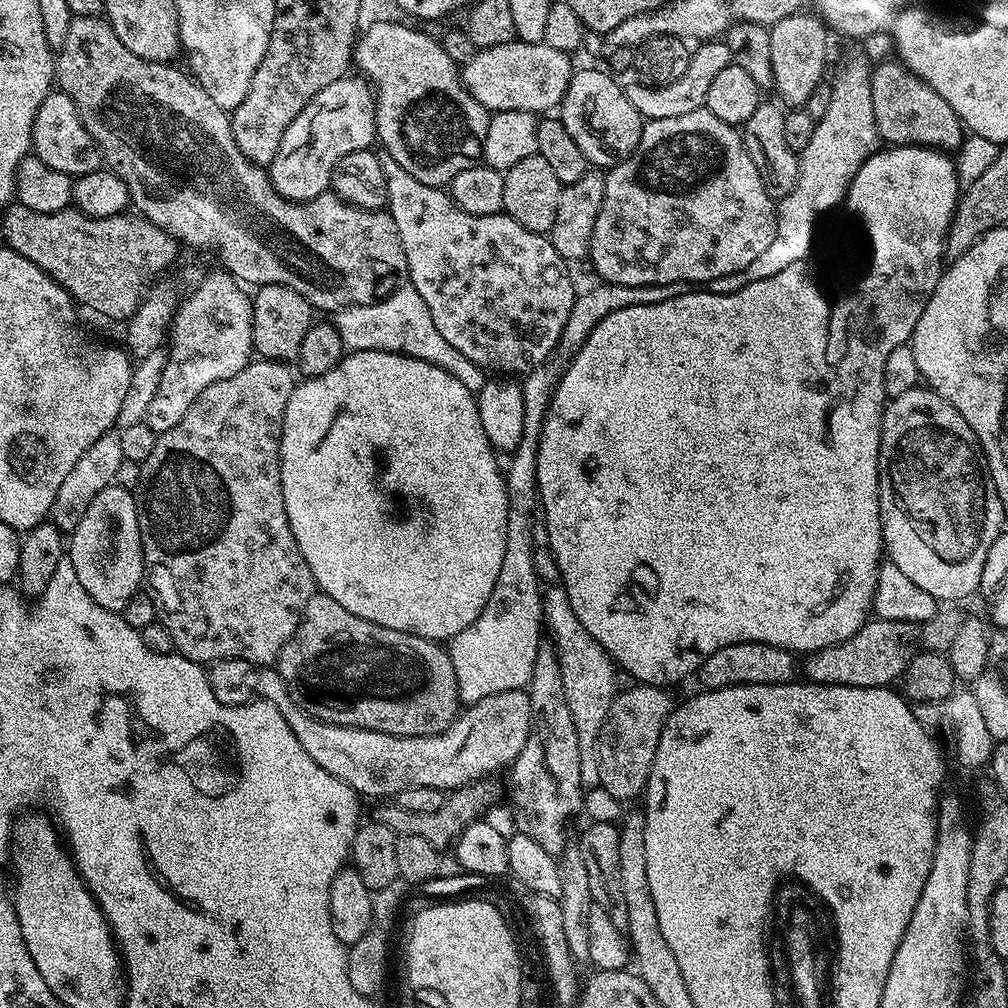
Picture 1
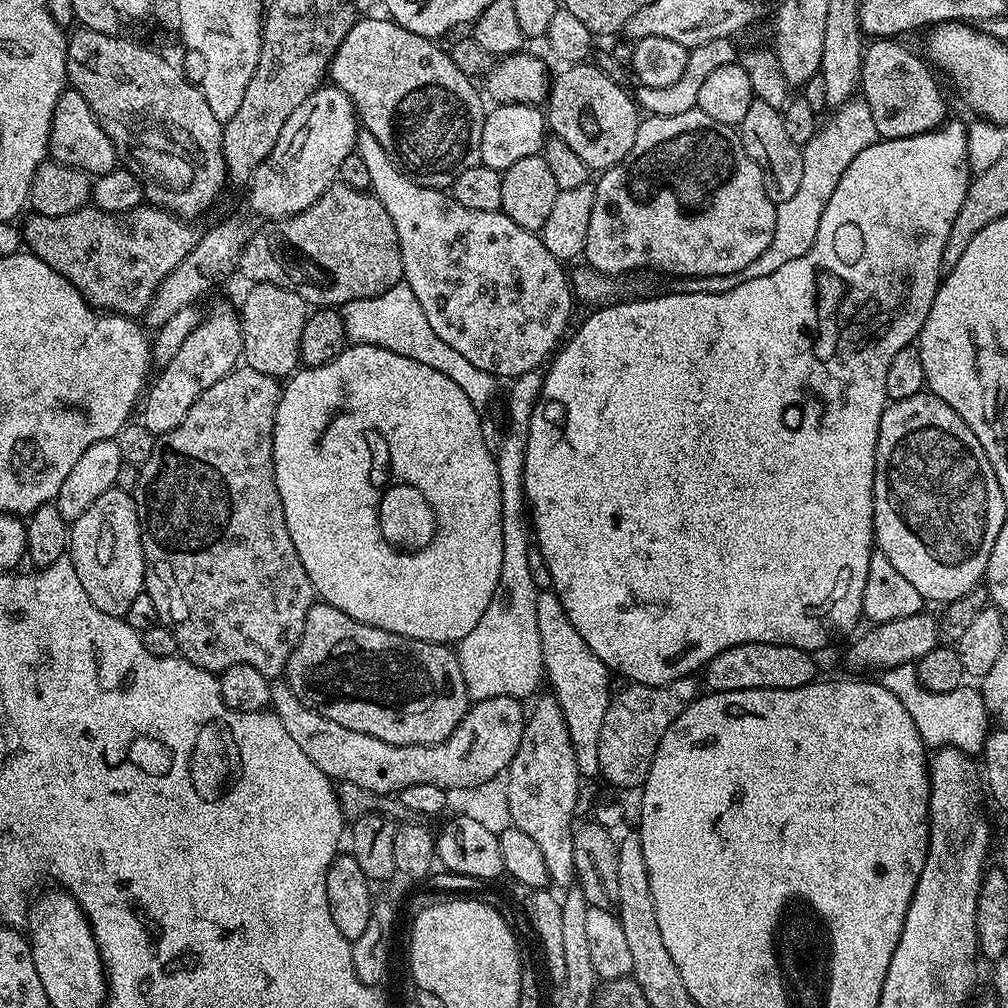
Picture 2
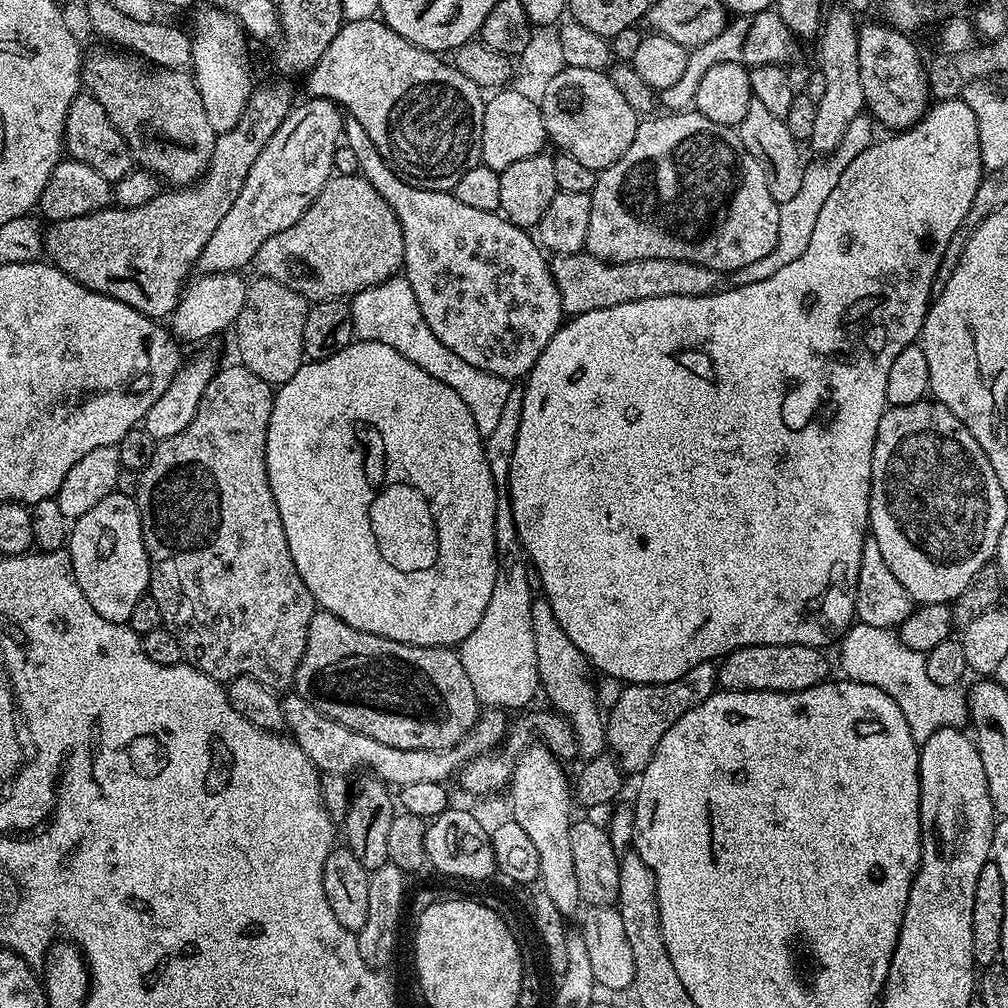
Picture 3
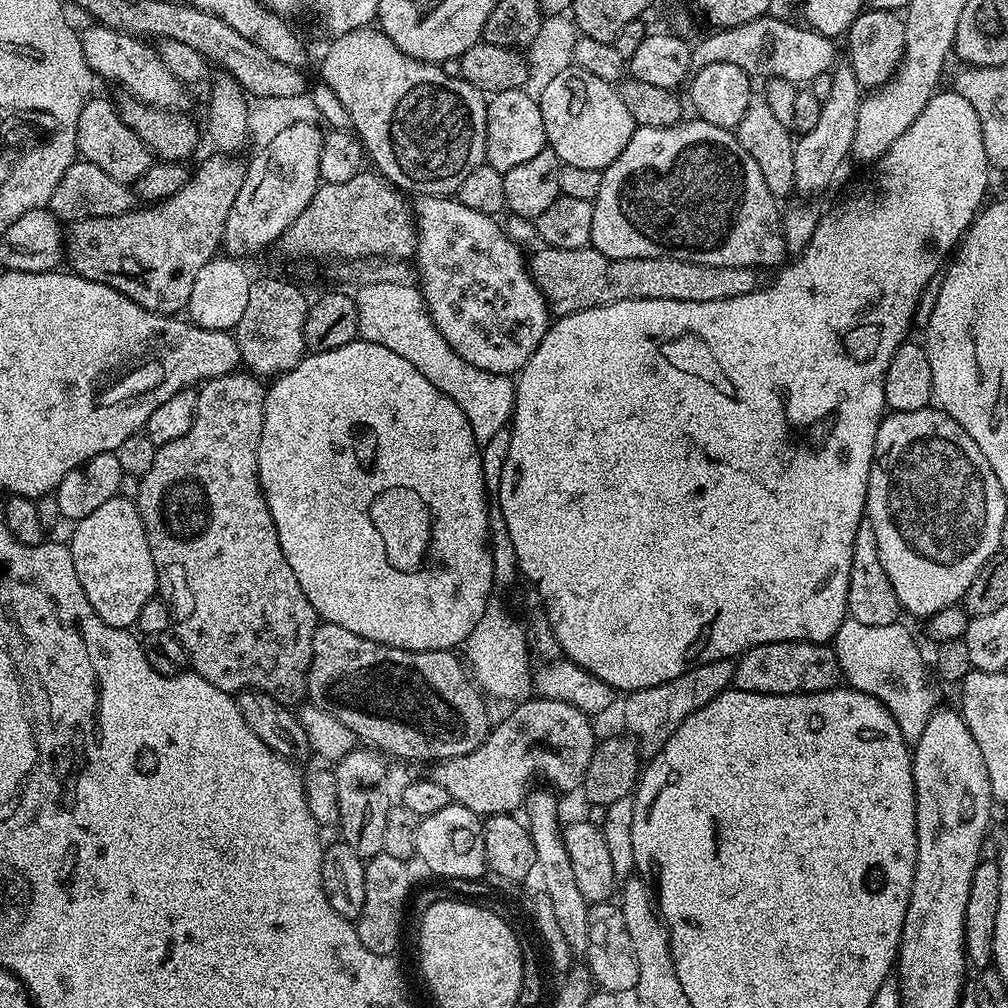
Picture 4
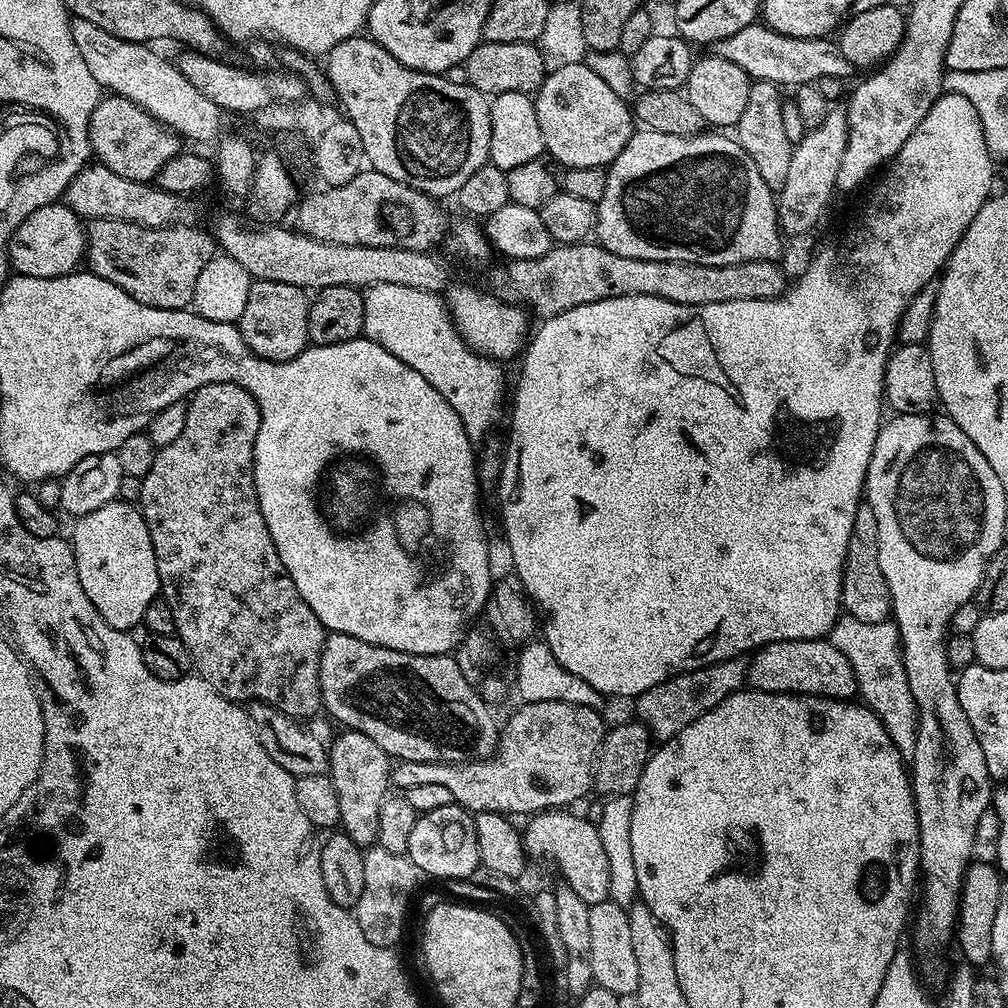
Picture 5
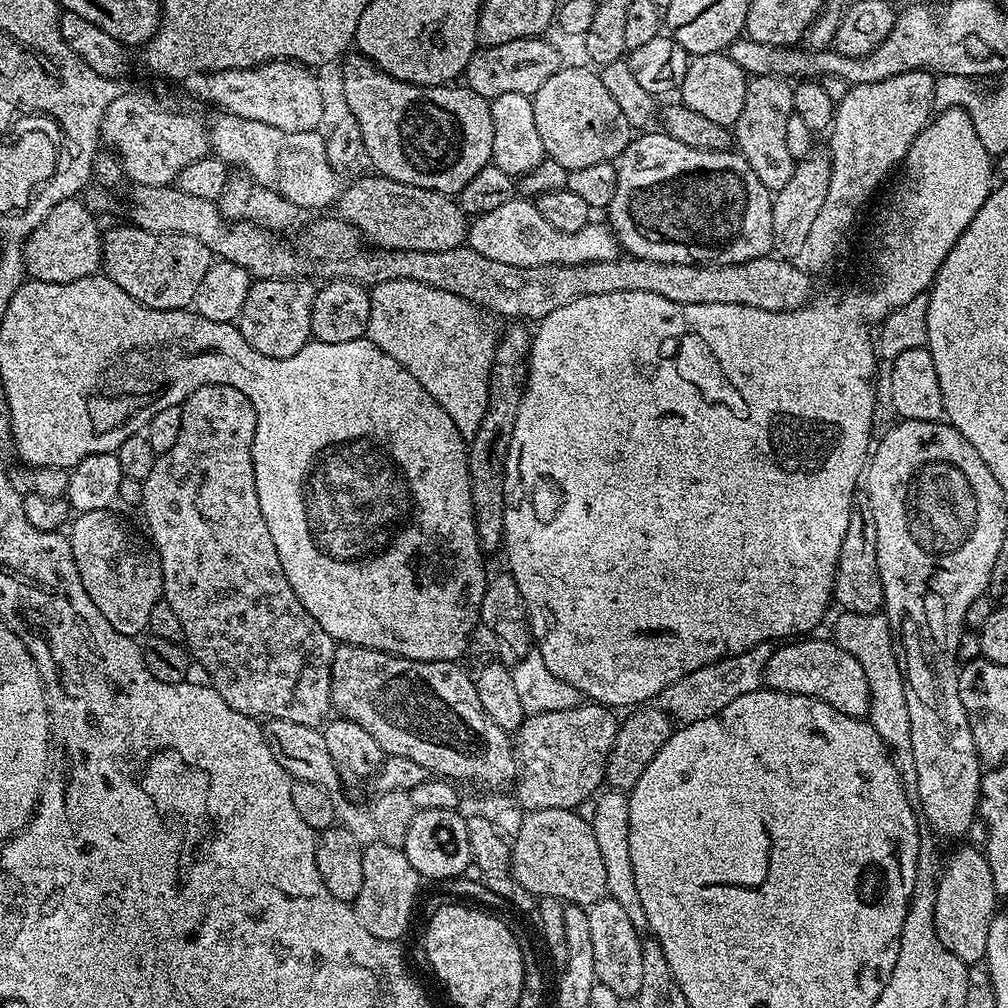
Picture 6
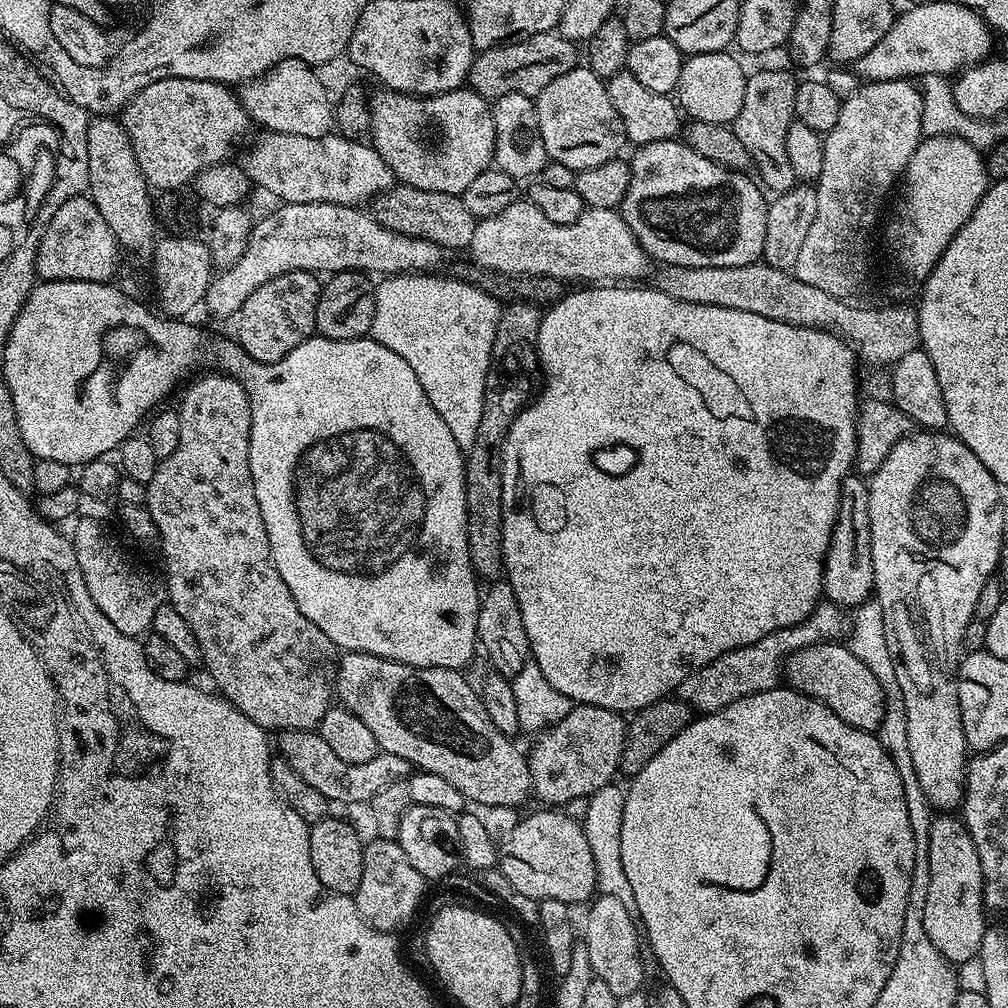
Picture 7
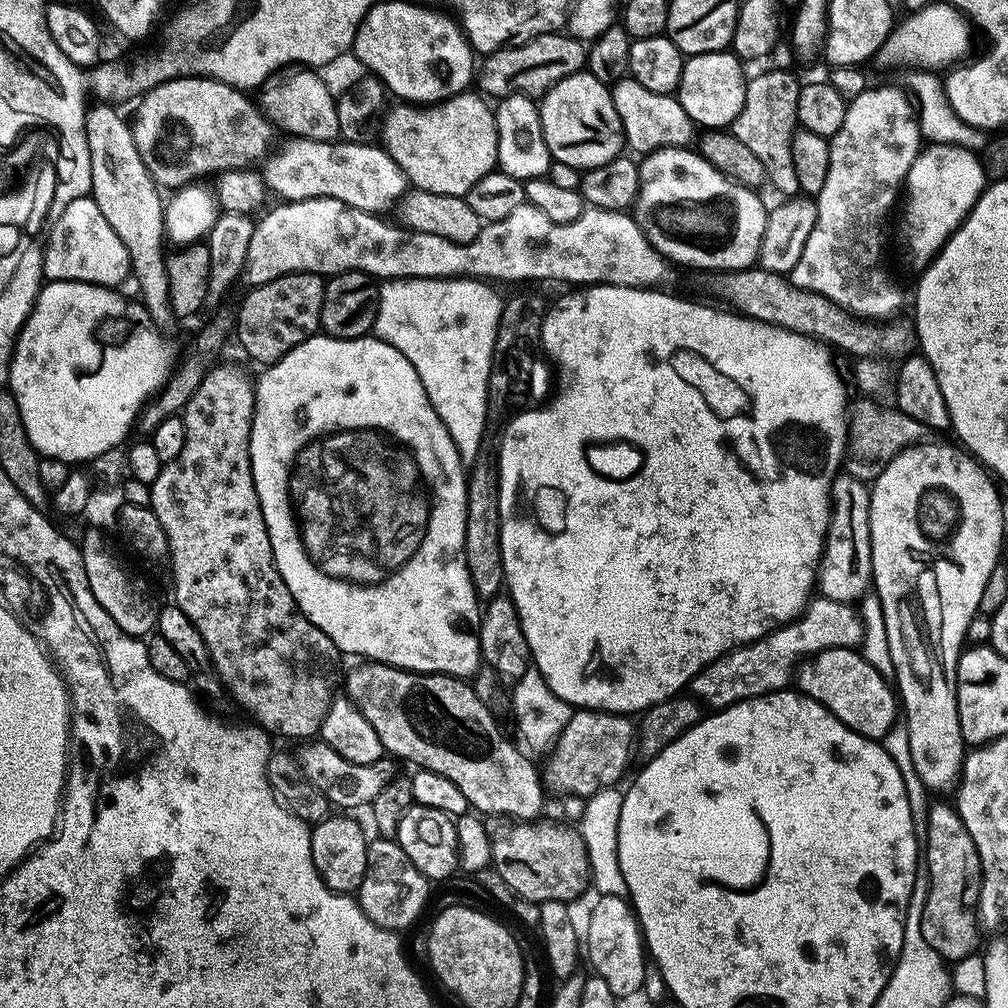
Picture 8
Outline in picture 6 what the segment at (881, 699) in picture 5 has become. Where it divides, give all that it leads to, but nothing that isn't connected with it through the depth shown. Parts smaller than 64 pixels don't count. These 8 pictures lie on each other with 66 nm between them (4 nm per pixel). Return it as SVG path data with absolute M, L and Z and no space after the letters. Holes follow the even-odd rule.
M857 612L839 613L834 624L832 638L836 644L857 658L866 675L871 702L867 720L878 731L887 745L905 792L918 792L918 774L913 768L913 750L910 739L910 714L906 705L904 676L901 674L899 657L888 618L883 613L870 615Z

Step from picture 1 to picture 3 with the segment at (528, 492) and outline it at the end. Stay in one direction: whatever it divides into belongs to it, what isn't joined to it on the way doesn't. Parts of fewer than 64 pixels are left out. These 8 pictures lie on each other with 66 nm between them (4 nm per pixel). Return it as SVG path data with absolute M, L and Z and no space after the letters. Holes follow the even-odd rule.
M513 386L510 390L510 398L506 398L506 406L502 409L502 418L498 421L498 427L494 434L490 434L484 441L486 450L486 462L490 466L490 474L496 483L496 554L498 567L496 581L494 582L494 594L490 594L490 606L486 606L486 614L482 614L482 622L470 630L470 634L460 645L460 661L470 678L470 686L474 686L476 699L484 706L499 706L501 709L516 708L519 704L528 704L535 698L536 692L541 691L540 675L538 674L538 658L534 654L534 630L532 629L532 592L533 581L530 579L530 568L526 563L523 548L520 547L520 539L514 526L514 514L512 503L508 497L508 479L510 478L510 458L514 458L514 442L518 442L518 426L522 422L522 398L524 389Z

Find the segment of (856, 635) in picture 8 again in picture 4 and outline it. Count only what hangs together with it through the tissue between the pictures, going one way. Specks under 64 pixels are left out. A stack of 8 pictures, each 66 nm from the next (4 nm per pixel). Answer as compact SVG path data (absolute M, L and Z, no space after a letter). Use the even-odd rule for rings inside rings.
M715 660L709 664L695 663L686 669L678 678L670 678L670 682L662 682L658 686L643 688L637 692L629 692L624 700L624 724L627 735L631 736L640 750L641 757L651 758L666 746L670 734L694 714L706 702L710 702L718 694L729 691L732 675L736 669L732 660Z

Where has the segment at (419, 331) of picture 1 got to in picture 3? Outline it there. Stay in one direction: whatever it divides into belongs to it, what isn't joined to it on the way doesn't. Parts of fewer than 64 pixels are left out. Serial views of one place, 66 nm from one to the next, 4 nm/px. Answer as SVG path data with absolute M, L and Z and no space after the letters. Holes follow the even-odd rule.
M393 278L357 292L351 297L350 307L352 331L356 340L382 342L382 346L398 350L402 358L410 358L414 366L422 366L422 370L438 378L438 382L446 382L446 386L450 386L450 390L454 390L454 394L458 394L458 398L466 402L470 414L474 414L474 426L478 426L481 436L486 438L494 434L513 385L498 374L490 374L486 370L478 370L478 366L470 366L470 362L458 358L458 354L454 354L450 346L442 346L442 342L438 342L438 334L434 334L434 330L426 326L426 318L422 318L418 298L414 298L414 290L408 279Z

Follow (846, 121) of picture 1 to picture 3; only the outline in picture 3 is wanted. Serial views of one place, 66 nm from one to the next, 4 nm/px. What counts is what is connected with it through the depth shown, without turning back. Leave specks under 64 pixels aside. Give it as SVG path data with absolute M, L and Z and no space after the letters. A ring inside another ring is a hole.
M871 115L856 116L854 122L850 122L850 126L846 126L846 134L842 134L836 147L823 158L816 158L813 164L809 163L805 167L802 174L802 186L798 189L798 194L794 194L794 198L790 198L790 202L780 205L778 242L774 246L774 250L770 250L770 254L766 254L766 258L758 258L758 262L750 262L750 266L742 266L736 272L731 273L730 280L733 285L746 286L750 282L762 282L762 278L770 278L770 274L782 270L782 266L794 262L794 258L798 258L805 252L806 246L814 234L818 214L821 212L826 198L830 198L830 190L834 190L842 170L846 170L846 166L850 166L850 162L854 162L854 158L858 158L858 154L862 154L862 150L866 150L874 142L872 128L874 129L874 121Z

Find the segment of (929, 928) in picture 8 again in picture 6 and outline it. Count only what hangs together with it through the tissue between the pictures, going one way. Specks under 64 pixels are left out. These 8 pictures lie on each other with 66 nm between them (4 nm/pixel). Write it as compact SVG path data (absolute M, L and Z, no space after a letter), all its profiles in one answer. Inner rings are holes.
M961 843L959 846L956 846L956 847L961 846L961 848L954 849L953 852L949 854L948 861L946 861L945 864L943 861L942 867L939 869L938 879L936 881L936 901L934 902L934 926L936 927L936 933L938 934L938 942L942 942L942 946L946 946L946 950L950 950L950 954L956 955L957 958L962 958L962 962L964 964L970 965L970 964L981 963L981 961L983 961L986 957L986 938L990 938L990 926L992 925L992 919L996 917L996 913L998 911L998 905L996 905L996 903L998 903L998 897L996 891L994 890L994 874L990 874L990 862L988 861L987 855L985 855L985 853L981 851L979 847L976 847L977 848L976 849L976 848L971 848L971 846L968 844L964 844L964 845L963 844L964 843Z

